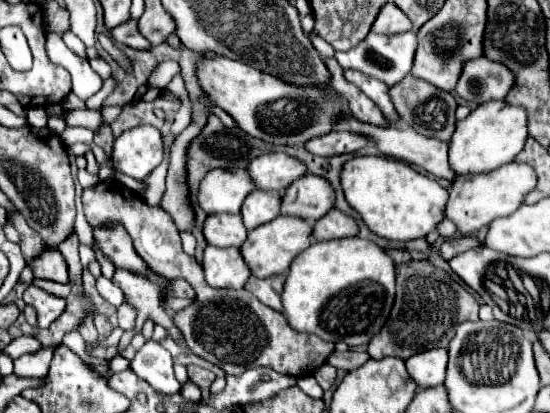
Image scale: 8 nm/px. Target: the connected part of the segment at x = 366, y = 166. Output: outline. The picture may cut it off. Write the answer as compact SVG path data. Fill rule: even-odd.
M357 156L341 170L341 188L347 204L363 218L367 228L387 240L407 242L427 236L443 220L449 192L409 164L385 156Z

